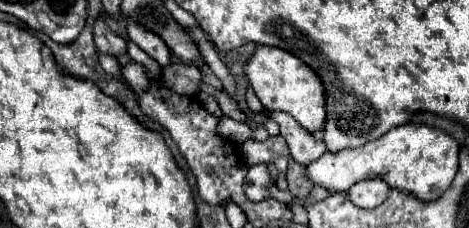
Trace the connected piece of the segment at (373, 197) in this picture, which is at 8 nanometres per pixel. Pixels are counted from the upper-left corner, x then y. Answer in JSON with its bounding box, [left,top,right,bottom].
[348,178,390,208]

